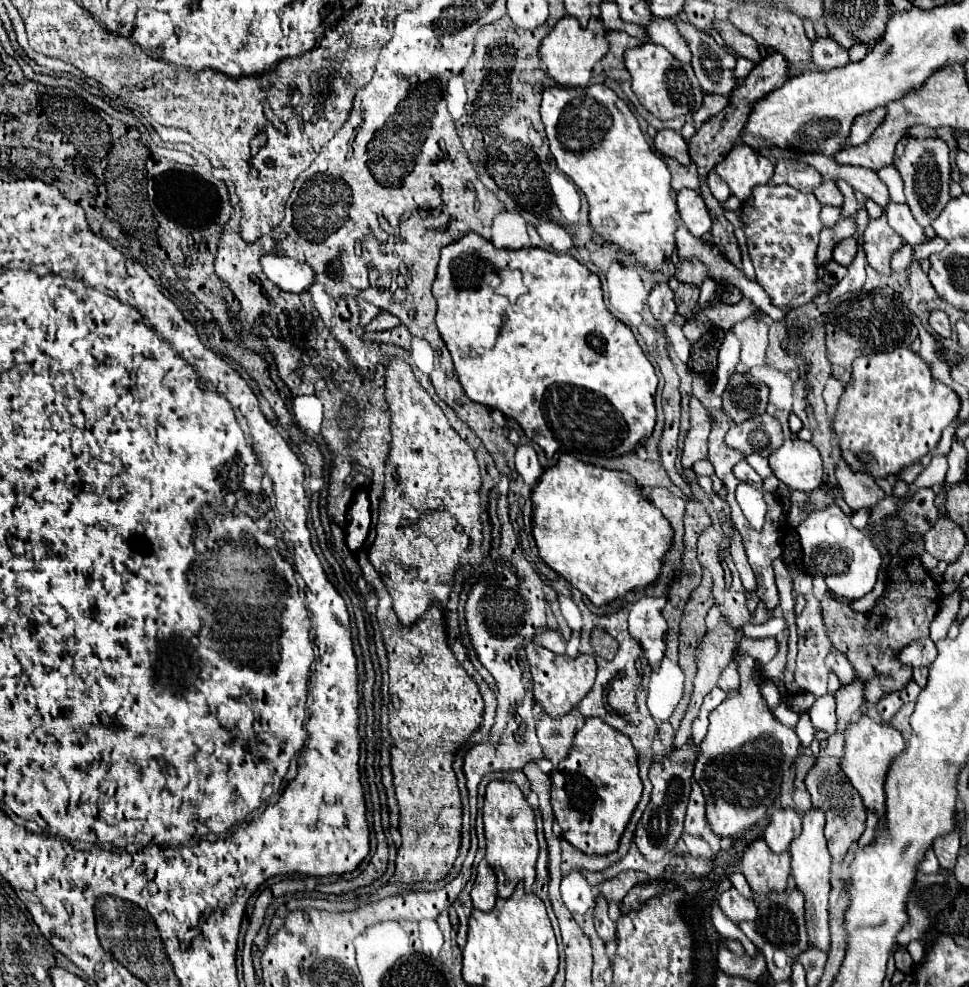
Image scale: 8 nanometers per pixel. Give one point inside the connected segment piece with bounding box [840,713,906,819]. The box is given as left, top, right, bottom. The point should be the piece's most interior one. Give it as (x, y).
(869, 747)

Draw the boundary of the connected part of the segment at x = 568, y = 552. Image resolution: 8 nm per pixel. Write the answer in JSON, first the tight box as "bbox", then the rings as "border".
{"bbox":[532,455,672,607],"border":[[[562,455],[534,485],[532,503],[532,535],[542,561],[596,607],[656,581],[672,527],[630,475]]]}

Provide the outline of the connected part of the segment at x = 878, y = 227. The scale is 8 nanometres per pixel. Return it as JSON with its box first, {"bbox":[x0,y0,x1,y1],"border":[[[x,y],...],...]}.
{"bbox":[862,215,906,275],"border":[[[886,215],[878,219],[870,219],[864,231],[864,243],[862,249],[866,253],[868,265],[876,269],[882,275],[890,275],[890,261],[896,251],[900,251],[906,245],[904,239],[892,227],[886,223]]]}

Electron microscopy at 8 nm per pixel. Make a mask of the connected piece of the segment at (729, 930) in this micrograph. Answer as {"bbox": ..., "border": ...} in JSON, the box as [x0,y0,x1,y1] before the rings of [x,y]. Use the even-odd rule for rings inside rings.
{"bbox":[712,901,754,953],"border":[[[714,901],[714,911],[712,911],[712,923],[716,927],[716,931],[722,935],[722,937],[730,937],[730,939],[738,939],[746,951],[752,951],[754,953],[754,943],[738,929],[738,925],[734,921],[730,921],[722,911],[718,911],[718,903]]]}

